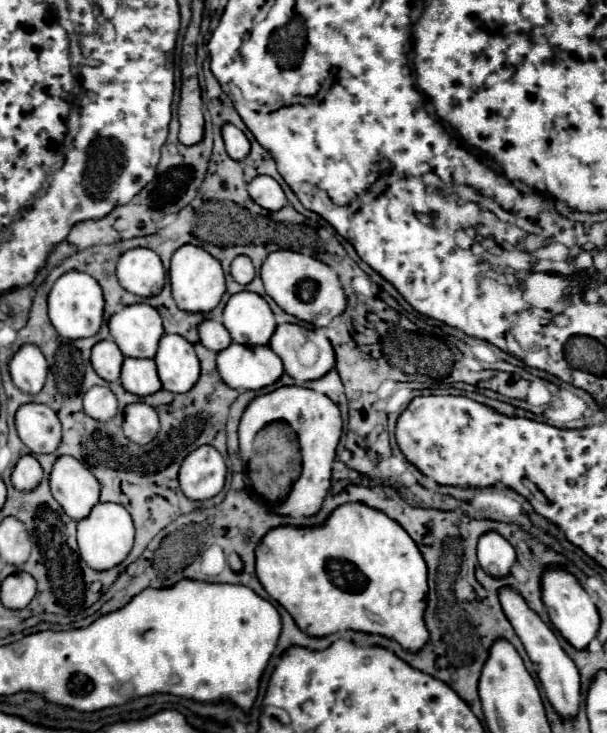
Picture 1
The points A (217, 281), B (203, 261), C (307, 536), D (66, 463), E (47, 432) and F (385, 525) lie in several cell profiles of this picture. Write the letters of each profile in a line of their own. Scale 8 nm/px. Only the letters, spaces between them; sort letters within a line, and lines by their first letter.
A B
C F
D
E

